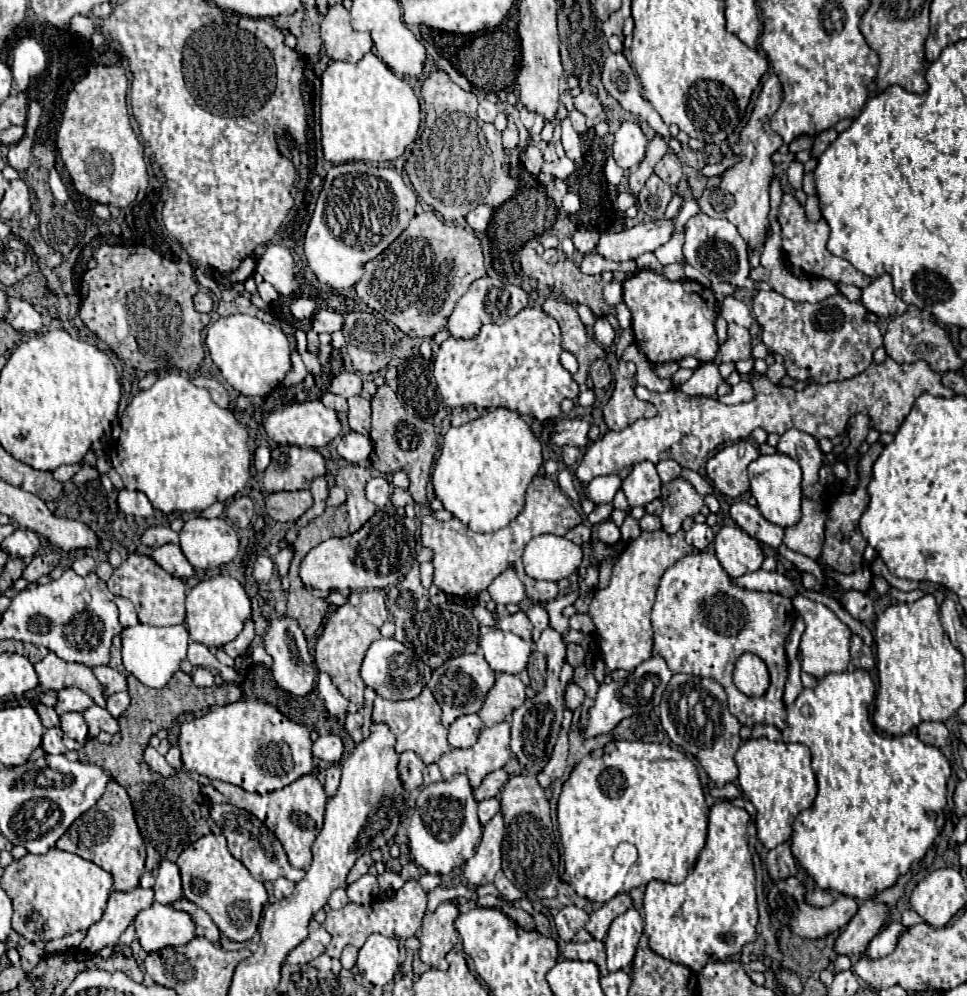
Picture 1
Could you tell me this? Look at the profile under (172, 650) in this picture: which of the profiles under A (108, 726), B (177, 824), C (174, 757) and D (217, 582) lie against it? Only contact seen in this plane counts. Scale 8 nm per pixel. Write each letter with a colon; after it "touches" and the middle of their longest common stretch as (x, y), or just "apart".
A: apart
B: touches (135, 676)
C: apart
D: touches (187, 631)

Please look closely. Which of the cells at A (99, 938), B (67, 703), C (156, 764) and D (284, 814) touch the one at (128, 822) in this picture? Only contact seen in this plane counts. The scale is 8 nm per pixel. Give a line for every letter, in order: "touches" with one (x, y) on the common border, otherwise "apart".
A: touches (125, 891)
B: apart
C: apart
D: apart

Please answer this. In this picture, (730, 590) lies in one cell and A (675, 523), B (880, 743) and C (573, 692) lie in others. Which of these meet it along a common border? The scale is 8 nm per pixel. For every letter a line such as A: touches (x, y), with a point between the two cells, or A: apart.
A: apart
B: touches (786, 719)
C: apart

